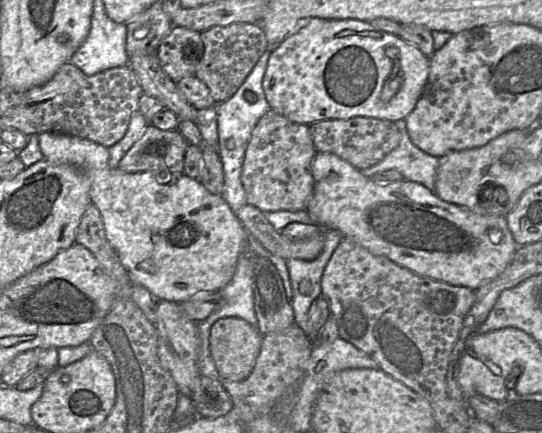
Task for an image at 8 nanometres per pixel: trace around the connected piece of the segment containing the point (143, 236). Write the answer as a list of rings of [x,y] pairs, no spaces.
[[[55,132],[39,133],[38,139],[44,159],[56,165],[73,165],[87,173],[91,182],[91,203],[99,209],[106,238],[115,250],[122,266],[127,270],[132,283],[145,287],[157,300],[182,303],[201,294],[220,292],[232,280],[238,259],[245,250],[245,242],[248,233],[221,195],[211,194],[199,180],[192,179],[187,175],[171,175],[168,179],[161,180],[160,176],[151,172],[127,173],[121,171],[118,167],[111,168],[109,166],[109,149],[88,139]]]

